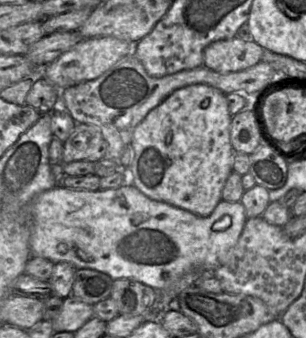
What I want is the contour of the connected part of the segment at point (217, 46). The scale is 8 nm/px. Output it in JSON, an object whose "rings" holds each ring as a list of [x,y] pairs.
{"rings":[[[238,37],[209,44],[203,53],[203,65],[218,73],[238,72],[263,60],[264,49],[251,41]]]}

